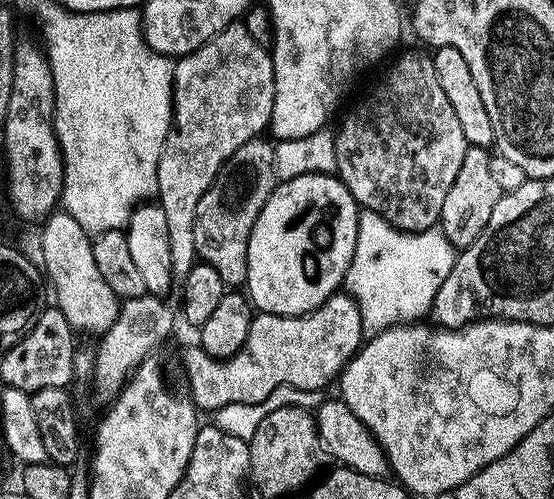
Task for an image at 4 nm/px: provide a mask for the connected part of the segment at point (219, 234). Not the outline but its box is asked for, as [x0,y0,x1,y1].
[193,138,277,286]

